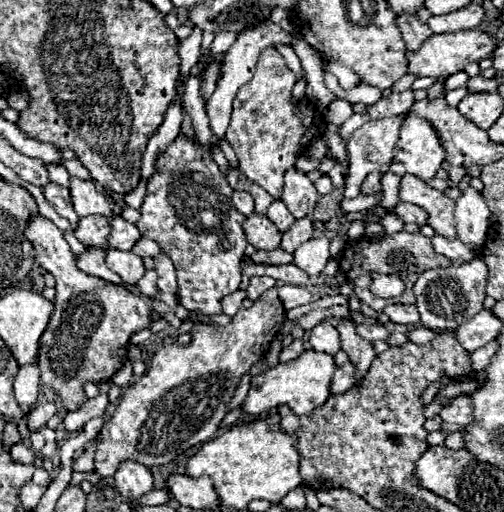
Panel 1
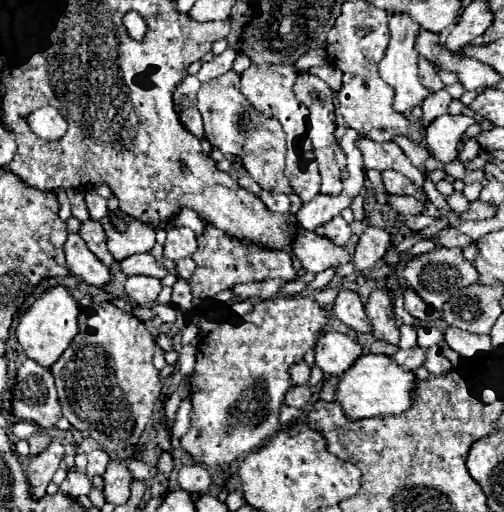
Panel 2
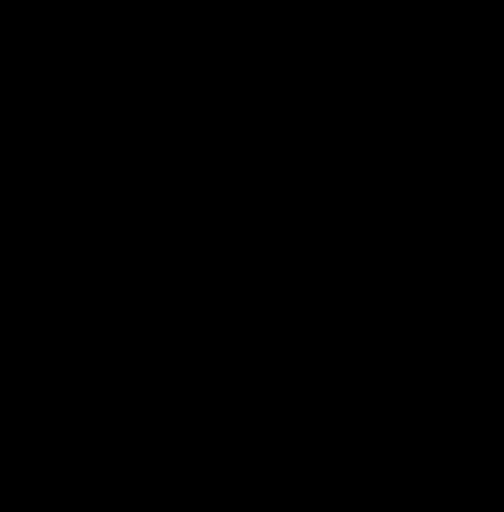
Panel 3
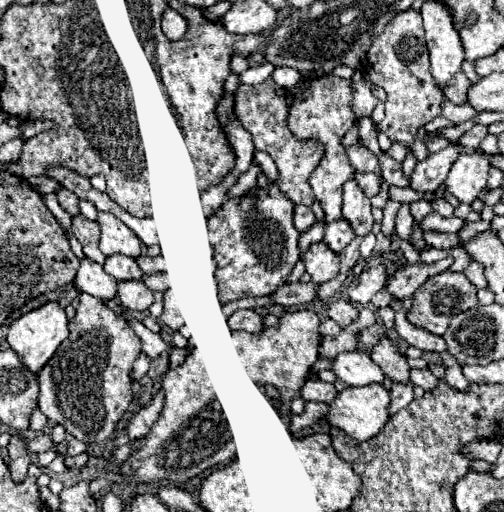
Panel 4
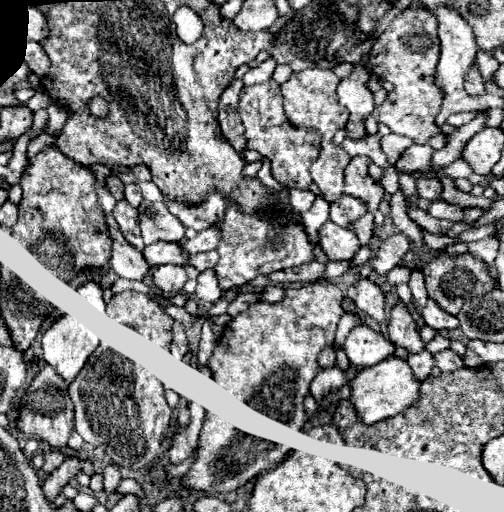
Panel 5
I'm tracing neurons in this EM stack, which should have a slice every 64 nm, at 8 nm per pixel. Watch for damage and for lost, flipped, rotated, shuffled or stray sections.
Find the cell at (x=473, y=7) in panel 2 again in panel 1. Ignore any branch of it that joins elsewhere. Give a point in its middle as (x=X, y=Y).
(x=469, y=18)

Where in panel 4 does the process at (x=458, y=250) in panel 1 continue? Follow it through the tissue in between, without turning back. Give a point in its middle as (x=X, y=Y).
(x=475, y=273)

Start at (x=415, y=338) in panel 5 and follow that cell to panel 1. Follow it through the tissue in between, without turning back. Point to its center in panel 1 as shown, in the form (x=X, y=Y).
(x=361, y=353)

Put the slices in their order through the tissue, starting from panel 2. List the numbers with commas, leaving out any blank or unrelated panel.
2, 5, 4, 1

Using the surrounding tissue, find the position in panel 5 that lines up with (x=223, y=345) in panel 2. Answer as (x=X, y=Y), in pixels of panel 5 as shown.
(x=246, y=332)

